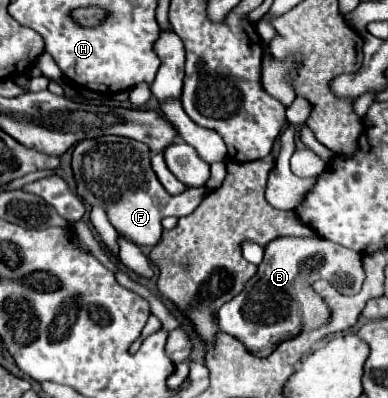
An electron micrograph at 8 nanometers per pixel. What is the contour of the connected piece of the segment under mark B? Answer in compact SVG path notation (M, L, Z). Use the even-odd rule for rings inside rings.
M300 236L300 238L280 238L266 244L266 254L256 270L256 276L248 282L254 284L252 290L240 292L232 302L226 302L218 312L218 328L246 344L246 348L256 356L268 356L274 348L302 332L304 328L318 328L328 320L328 308L318 296L318 310L314 310L314 290L312 282L328 280L342 294L357 294L364 282L362 254L342 248L320 236ZM290 304L298 306L300 322L298 328L286 328L284 316L290 314Z

